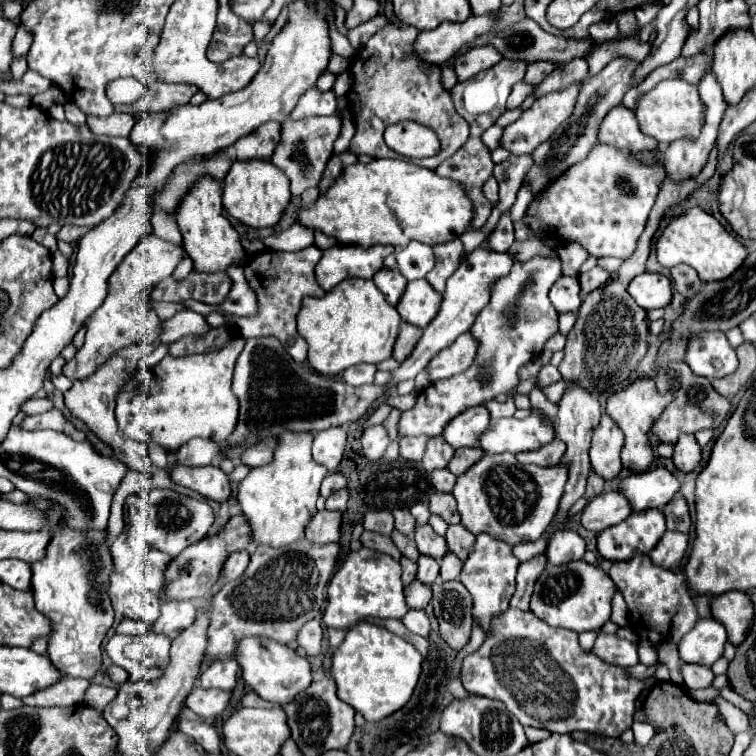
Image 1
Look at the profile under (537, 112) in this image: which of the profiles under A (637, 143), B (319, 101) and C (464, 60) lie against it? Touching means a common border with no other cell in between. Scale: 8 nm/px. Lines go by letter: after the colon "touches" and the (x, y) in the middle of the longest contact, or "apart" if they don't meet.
A: apart
B: apart
C: apart

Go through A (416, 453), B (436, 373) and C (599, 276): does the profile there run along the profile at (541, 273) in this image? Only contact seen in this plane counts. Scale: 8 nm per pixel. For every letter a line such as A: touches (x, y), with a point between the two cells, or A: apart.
A: touches (414, 435)
B: touches (469, 366)
C: apart

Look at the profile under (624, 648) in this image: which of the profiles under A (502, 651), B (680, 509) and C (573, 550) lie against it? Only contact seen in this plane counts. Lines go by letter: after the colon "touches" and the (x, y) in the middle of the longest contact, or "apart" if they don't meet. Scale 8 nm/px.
A: touches (606, 661)
B: apart
C: apart

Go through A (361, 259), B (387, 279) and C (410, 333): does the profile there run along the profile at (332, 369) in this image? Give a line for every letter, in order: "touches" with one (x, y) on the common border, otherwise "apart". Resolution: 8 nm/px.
A: touches (349, 278)
B: touches (382, 293)
C: touches (396, 338)

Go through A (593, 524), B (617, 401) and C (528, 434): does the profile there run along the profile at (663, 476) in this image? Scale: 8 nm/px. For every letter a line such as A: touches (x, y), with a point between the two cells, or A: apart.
A: touches (627, 500)
B: touches (642, 471)
C: apart

